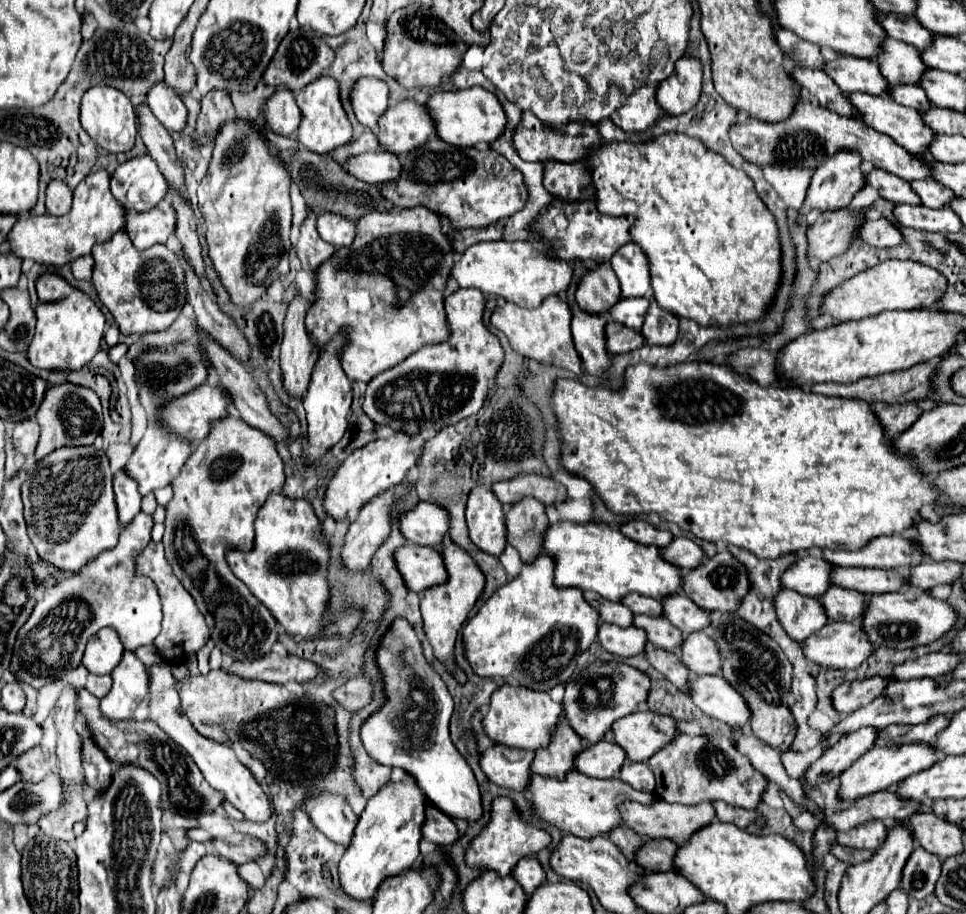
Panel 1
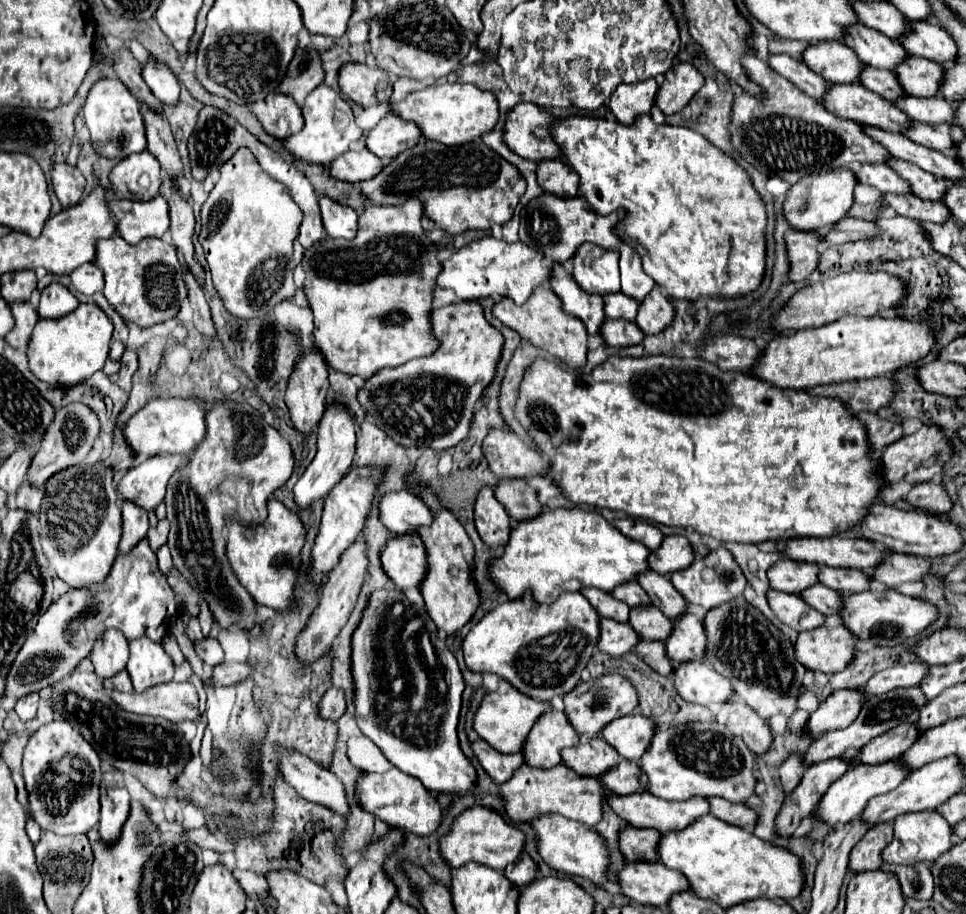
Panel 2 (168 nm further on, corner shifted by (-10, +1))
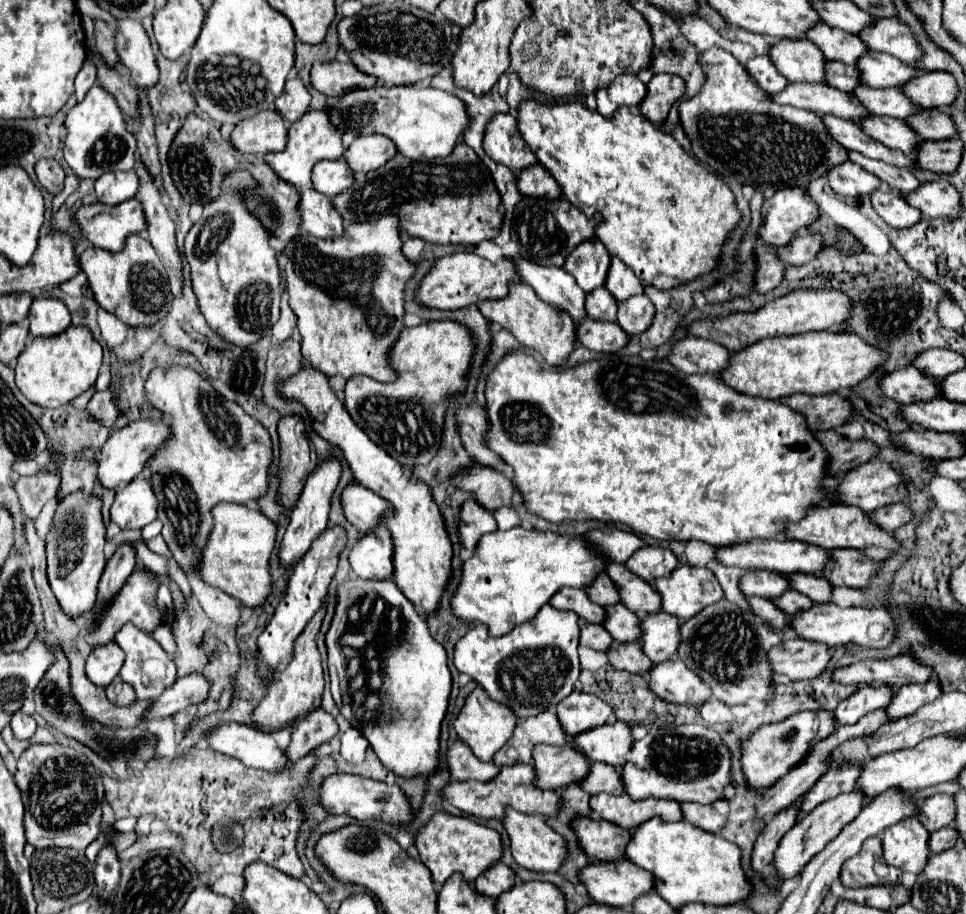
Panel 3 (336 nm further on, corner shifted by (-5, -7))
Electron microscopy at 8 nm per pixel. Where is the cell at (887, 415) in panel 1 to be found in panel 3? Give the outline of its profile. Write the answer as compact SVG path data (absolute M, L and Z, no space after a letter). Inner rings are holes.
M825 430L825 432L815 432L817 440L825 444L829 456L831 456L831 466L829 466L829 476L839 476L843 472L849 472L855 466L861 466L869 462L871 458L877 456L877 444L871 440L851 440L837 430Z

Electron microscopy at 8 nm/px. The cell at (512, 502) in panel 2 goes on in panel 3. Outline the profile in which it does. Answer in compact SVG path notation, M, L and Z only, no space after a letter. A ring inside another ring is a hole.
M471 466L469 472L461 478L461 482L453 480L459 488L471 492L477 502L483 504L483 508L495 512L501 506L511 508L511 496L513 496L513 482L499 470L493 468L481 468L481 466Z

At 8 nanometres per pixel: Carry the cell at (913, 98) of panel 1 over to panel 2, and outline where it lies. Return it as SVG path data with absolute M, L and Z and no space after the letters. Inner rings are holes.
M866 66L862 70L862 80L860 84L864 88L870 88L872 92L876 92L878 96L886 98L886 100L896 100L900 96L904 96L894 72L886 72L886 70L878 70L878 68L870 68Z

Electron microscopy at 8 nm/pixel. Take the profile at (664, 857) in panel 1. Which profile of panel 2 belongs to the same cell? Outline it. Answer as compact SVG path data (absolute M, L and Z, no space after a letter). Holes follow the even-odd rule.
M630 824L620 828L618 834L618 846L624 858L628 860L648 860L656 862L656 848L658 848L660 832L648 830L648 828L634 828Z

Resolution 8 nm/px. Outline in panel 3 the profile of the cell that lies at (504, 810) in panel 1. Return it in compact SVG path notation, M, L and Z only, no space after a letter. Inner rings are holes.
M437 812L427 826L423 826L415 838L415 846L421 862L431 870L433 880L443 884L453 872L461 872L465 880L475 880L481 872L489 870L503 856L501 834L493 828L477 824L463 816L451 816L445 812Z

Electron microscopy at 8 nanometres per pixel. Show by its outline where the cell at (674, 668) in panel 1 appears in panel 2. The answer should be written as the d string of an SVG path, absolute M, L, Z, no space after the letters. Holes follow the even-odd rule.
M640 640L632 652L662 676L670 676L674 670L674 664L666 656L664 644L658 640Z

